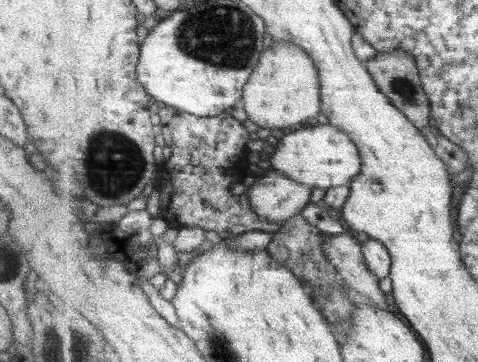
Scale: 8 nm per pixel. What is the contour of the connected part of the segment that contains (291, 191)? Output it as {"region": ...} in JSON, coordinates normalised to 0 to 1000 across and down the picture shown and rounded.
{"region":[[[571,467],[517,519],[527,577],[556,610],[603,610],[619,599],[644,561],[653,519],[623,506]]]}

